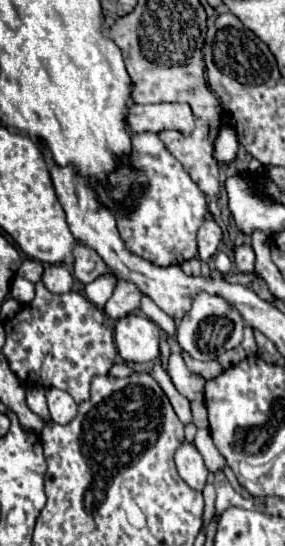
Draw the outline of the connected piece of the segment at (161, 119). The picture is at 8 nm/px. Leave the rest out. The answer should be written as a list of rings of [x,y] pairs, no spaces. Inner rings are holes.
[[[130,104],[126,124],[132,132],[180,130],[190,134],[194,128],[192,110],[186,104]]]

